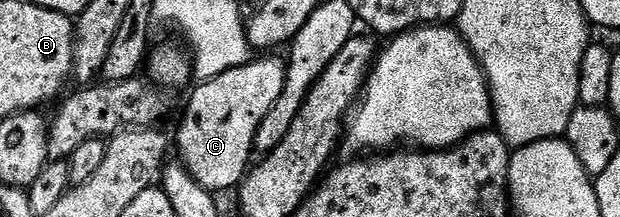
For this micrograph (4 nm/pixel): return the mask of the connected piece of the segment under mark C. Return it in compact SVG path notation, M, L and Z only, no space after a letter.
M264 55L261 61L249 60L247 65L234 67L222 75L209 81L199 82L184 109L184 118L180 121L180 130L174 137L174 149L180 152L179 164L190 171L190 175L203 189L217 191L216 189L235 190L244 180L255 150L255 135L258 127L266 118L266 113L274 107L278 97L283 93L287 79L287 64L280 55Z

